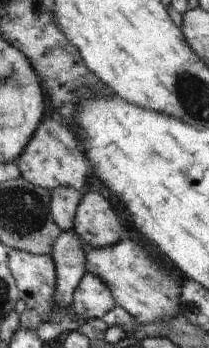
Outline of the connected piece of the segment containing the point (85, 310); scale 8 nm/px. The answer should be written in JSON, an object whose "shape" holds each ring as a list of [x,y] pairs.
{"shape":[[[84,273],[72,293],[69,307],[70,321],[100,320],[101,317],[115,306],[108,287],[94,275]]]}

